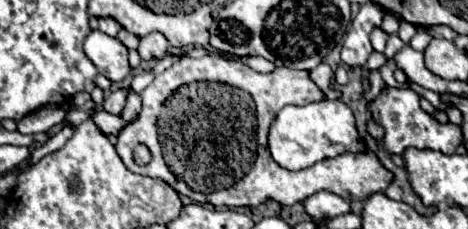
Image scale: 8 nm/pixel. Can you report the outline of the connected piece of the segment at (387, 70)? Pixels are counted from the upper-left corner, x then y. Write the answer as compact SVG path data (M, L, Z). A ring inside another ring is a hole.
M388 59L386 64L380 68L380 73L383 80L386 82L388 86L396 87L396 88L410 88L408 84L401 84L396 81L394 77L394 71L396 69L396 65L393 59Z

